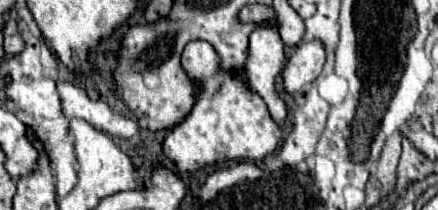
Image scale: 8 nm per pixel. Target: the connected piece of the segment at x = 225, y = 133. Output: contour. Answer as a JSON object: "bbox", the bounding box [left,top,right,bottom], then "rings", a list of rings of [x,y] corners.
{"bbox":[164,42,282,172],"rings":[[[190,42],[182,54],[182,66],[188,76],[200,84],[200,92],[192,112],[164,138],[164,154],[180,172],[192,172],[218,160],[262,160],[266,154],[272,154],[278,148],[282,132],[272,120],[266,102],[248,90],[240,72],[218,68],[218,54],[208,42]]]}

